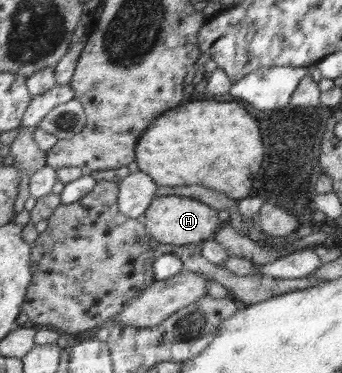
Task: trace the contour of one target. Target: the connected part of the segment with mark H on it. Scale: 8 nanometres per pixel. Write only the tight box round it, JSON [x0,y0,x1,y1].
[141,196,224,245]

